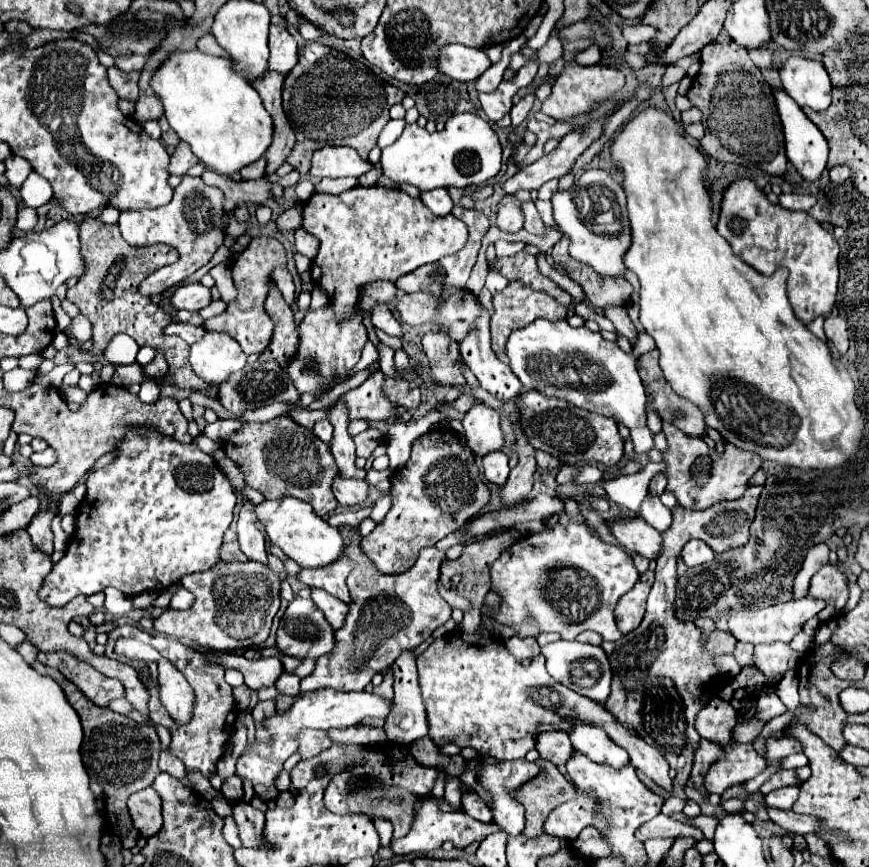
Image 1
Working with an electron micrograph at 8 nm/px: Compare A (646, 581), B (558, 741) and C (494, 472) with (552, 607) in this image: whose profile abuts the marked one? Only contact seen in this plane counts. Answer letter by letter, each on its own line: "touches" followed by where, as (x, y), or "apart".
A: touches (616, 605)
B: apart
C: apart

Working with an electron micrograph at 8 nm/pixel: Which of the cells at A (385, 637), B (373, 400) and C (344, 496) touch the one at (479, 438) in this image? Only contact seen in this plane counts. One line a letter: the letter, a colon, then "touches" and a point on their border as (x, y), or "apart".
A: apart
B: apart
C: apart

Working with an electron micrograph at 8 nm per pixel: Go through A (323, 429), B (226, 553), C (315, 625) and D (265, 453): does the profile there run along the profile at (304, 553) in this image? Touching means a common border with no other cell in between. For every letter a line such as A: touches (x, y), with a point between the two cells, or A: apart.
A: apart
B: apart
C: apart
D: touches (300, 500)

